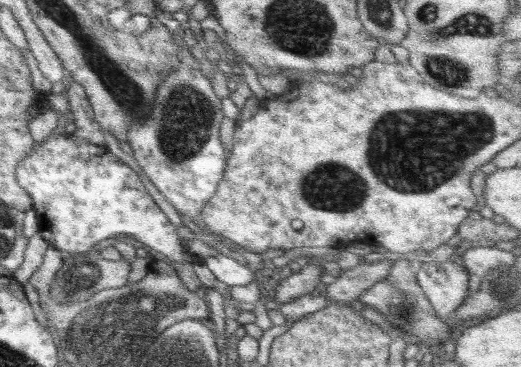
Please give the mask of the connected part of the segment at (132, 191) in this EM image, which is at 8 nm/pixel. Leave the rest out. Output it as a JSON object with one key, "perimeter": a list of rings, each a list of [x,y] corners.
{"perimeter":[[[64,127],[51,134],[41,145],[33,143],[31,154],[17,166],[16,178],[32,199],[40,227],[39,234],[48,241],[48,245],[64,254],[65,251],[85,253],[95,249],[97,243],[105,239],[131,235],[157,257],[170,257],[178,263],[189,260],[176,232],[177,228],[155,204],[136,172],[105,147],[91,144],[77,137],[74,132],[66,132]]]}

